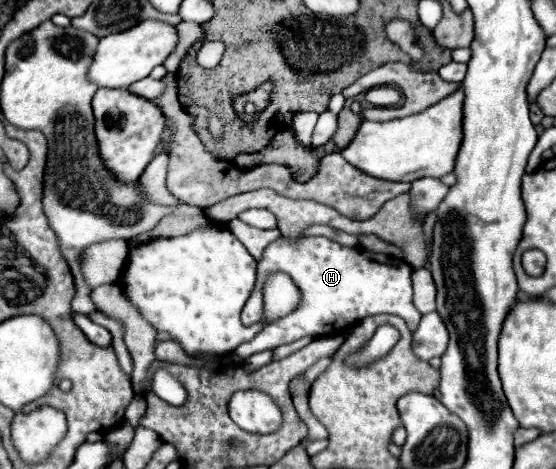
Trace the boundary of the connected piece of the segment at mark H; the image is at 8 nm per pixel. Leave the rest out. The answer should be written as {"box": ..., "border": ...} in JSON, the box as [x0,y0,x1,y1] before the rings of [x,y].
{"box":[234,237,420,359],"border":[[[280,237],[264,249],[262,259],[258,261],[256,285],[242,309],[244,325],[258,323],[258,313],[262,313],[260,289],[264,277],[270,271],[288,273],[302,291],[302,303],[292,315],[266,325],[252,341],[242,343],[234,351],[242,359],[248,359],[250,355],[266,349],[288,345],[302,337],[344,335],[350,329],[350,325],[356,325],[362,319],[378,313],[392,313],[402,317],[408,323],[410,331],[416,331],[420,323],[420,313],[412,303],[412,279],[410,279],[412,267],[402,259],[368,253],[360,247],[344,247],[326,237],[298,237],[298,239]]]}

